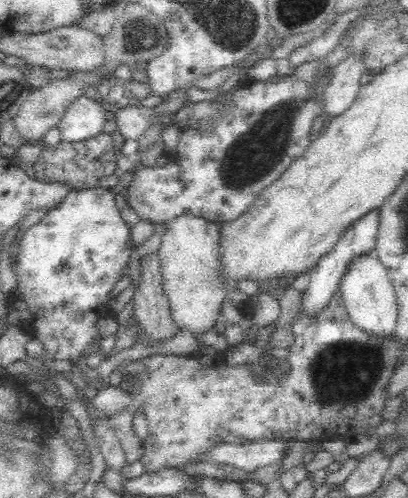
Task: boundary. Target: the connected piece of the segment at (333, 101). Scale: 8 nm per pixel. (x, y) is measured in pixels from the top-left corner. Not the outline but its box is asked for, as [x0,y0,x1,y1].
[322,55,365,116]

